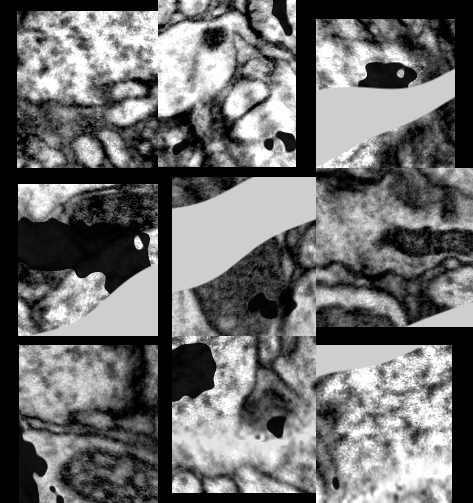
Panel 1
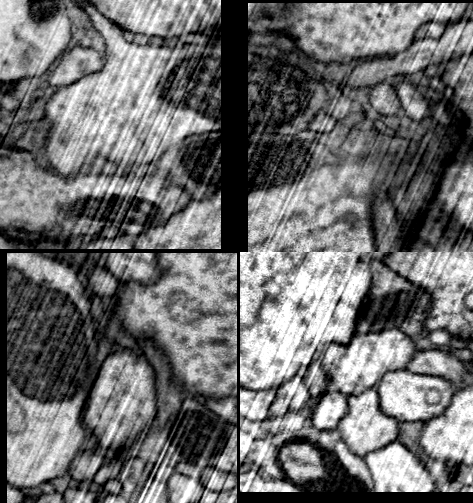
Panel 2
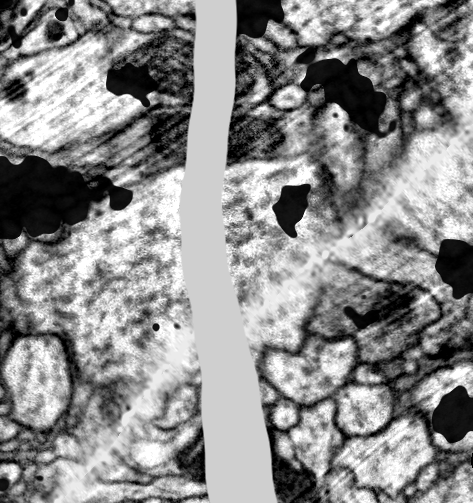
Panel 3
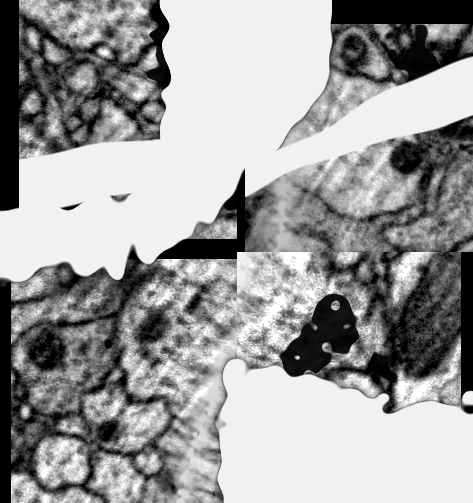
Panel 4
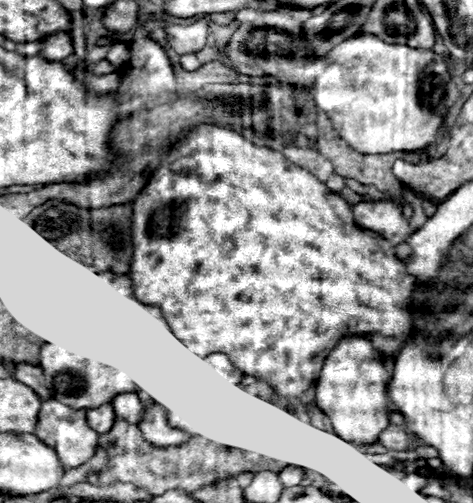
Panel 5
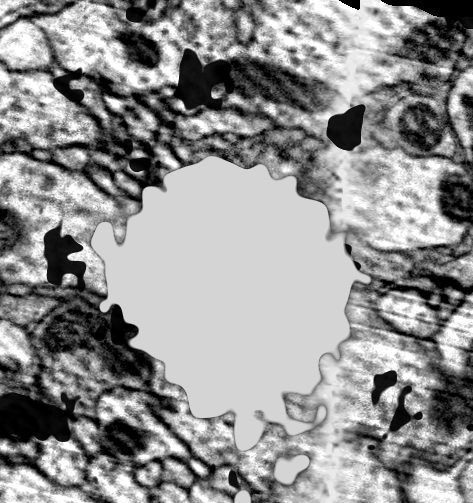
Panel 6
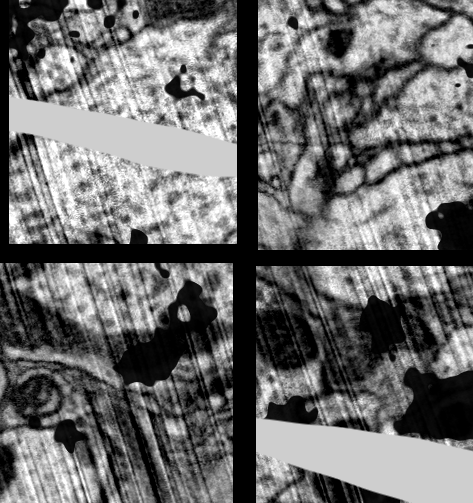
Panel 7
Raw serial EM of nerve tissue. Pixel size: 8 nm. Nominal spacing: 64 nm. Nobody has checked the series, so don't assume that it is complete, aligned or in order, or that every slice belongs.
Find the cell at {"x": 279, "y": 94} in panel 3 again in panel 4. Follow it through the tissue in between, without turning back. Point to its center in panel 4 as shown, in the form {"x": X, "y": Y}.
{"x": 155, "y": 111}

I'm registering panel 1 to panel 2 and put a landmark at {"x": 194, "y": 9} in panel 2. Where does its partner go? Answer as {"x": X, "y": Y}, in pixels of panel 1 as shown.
{"x": 90, "y": 401}

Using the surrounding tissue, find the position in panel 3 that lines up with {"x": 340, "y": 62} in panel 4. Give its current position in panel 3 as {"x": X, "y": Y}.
{"x": 67, "y": 40}

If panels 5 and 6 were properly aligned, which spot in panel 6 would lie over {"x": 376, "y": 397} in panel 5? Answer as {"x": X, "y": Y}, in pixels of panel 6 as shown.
{"x": 387, "y": 494}

